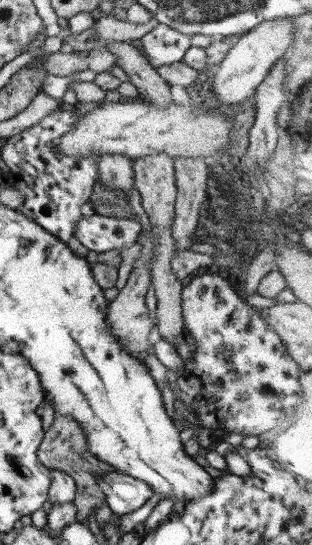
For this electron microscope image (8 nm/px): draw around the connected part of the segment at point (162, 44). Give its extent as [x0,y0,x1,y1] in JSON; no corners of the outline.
[140,23,191,69]

